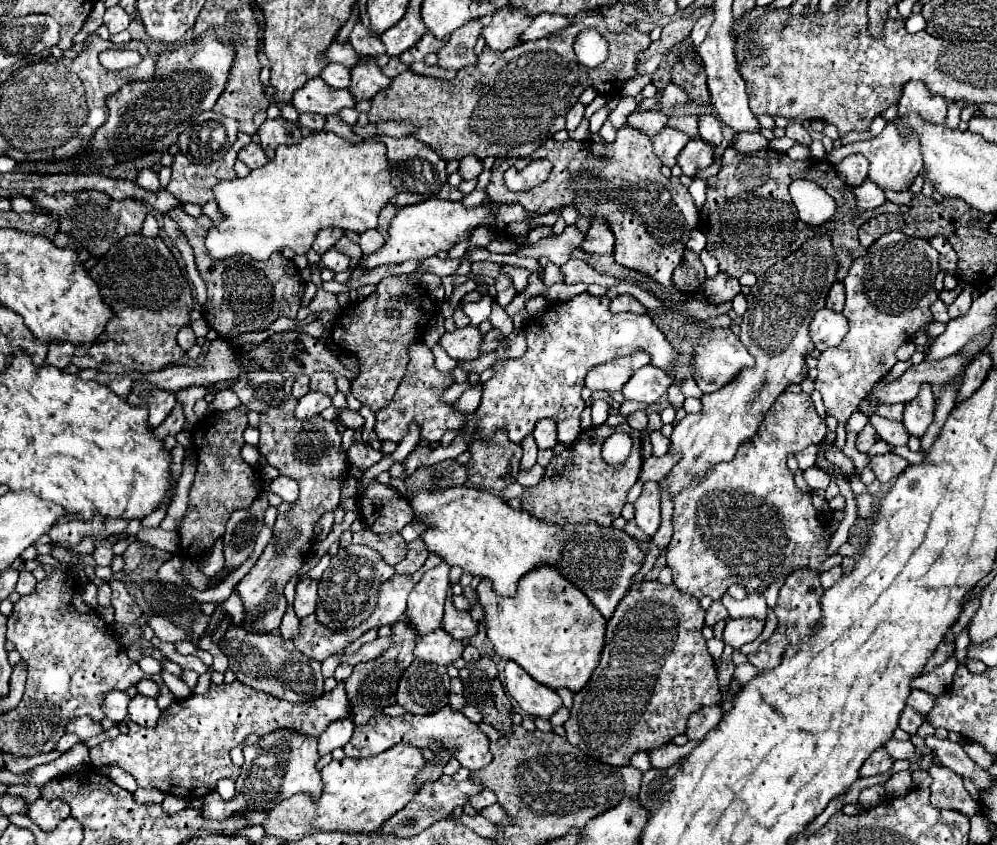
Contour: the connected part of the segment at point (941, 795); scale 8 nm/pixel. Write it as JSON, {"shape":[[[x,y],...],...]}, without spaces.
{"shape":[[[933,763],[928,774],[932,777],[930,801],[933,807],[963,811],[967,817],[981,811],[979,803],[973,801],[971,795],[965,791],[961,777],[949,771],[949,767]]]}

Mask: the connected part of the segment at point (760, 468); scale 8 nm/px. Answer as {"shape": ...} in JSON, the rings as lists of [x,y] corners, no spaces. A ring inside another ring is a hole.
{"shape":[[[785,391],[767,411],[757,435],[737,451],[733,461],[715,465],[697,487],[685,489],[673,499],[673,537],[667,545],[667,565],[673,569],[673,583],[679,591],[697,599],[709,595],[713,601],[719,601],[729,585],[741,583],[747,593],[761,595],[773,581],[787,577],[793,569],[813,567],[811,563],[822,564],[828,557],[825,551],[833,533],[827,523],[819,519],[809,493],[797,489],[793,475],[787,469],[787,455],[811,444],[819,445],[825,433],[827,427],[819,419],[811,397]]]}

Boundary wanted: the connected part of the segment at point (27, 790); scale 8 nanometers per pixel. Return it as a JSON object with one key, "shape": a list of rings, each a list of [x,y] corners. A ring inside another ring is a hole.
{"shape":[[[12,785],[8,787],[7,794],[20,796],[30,804],[41,797],[41,787],[40,785]]]}

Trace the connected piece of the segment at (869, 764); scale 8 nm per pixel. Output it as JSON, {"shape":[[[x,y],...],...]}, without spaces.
{"shape":[[[879,747],[877,751],[873,751],[873,755],[863,763],[861,767],[861,777],[873,777],[873,775],[879,775],[879,773],[887,773],[893,765],[893,759],[889,757],[889,753]]]}

